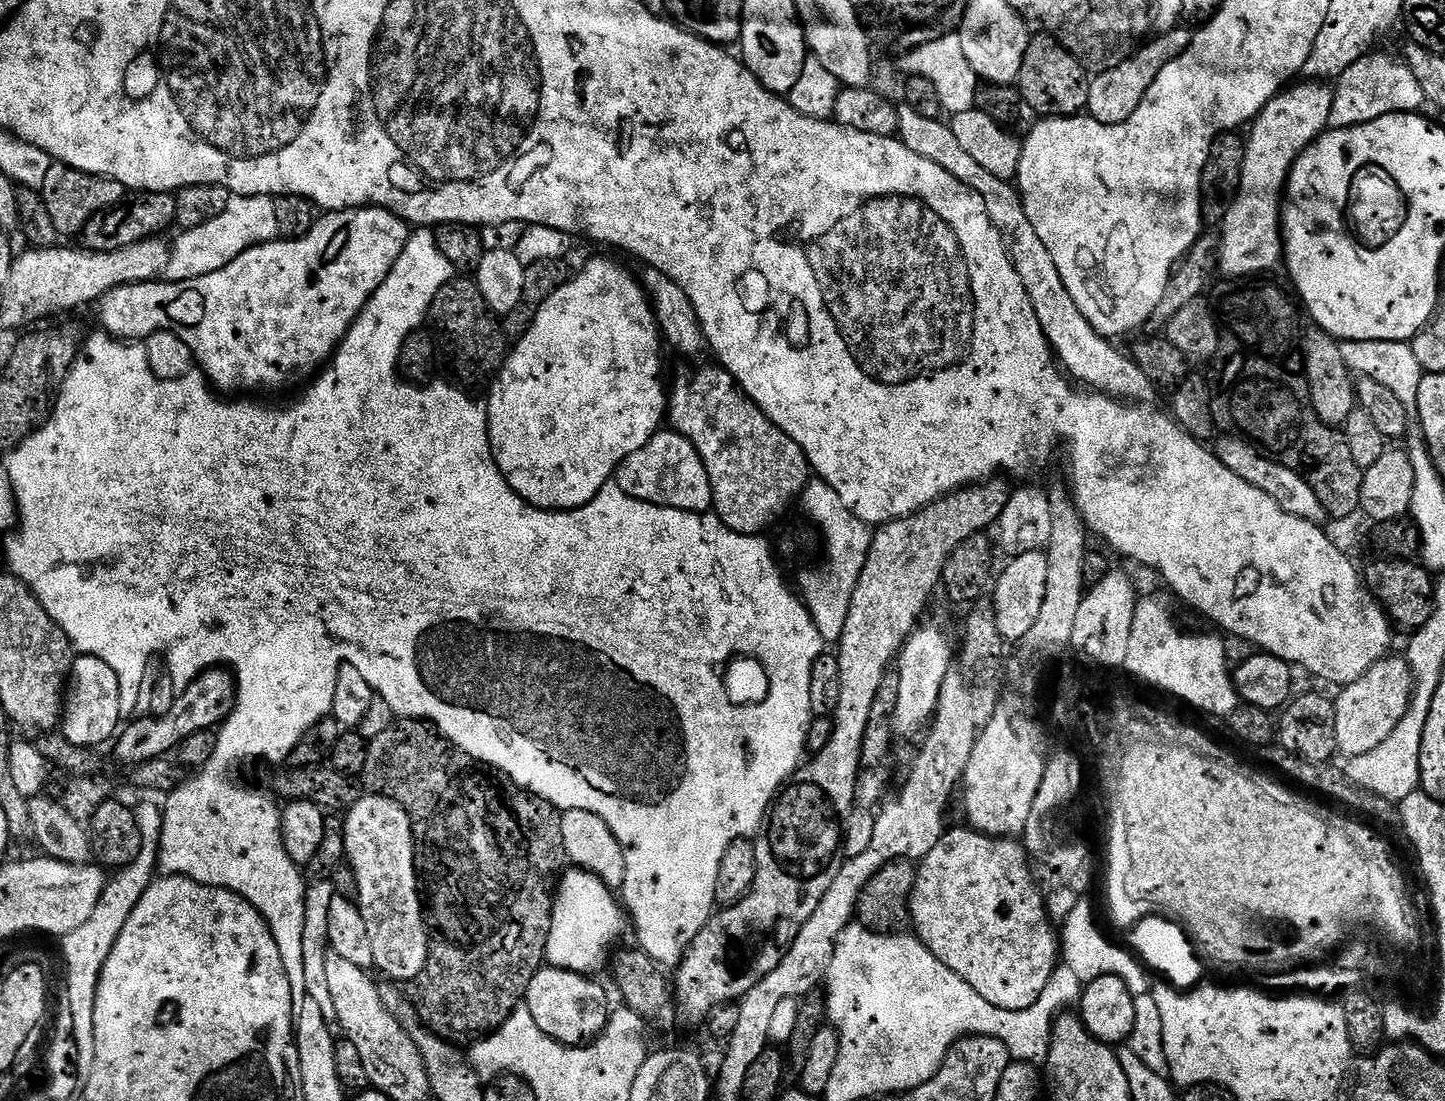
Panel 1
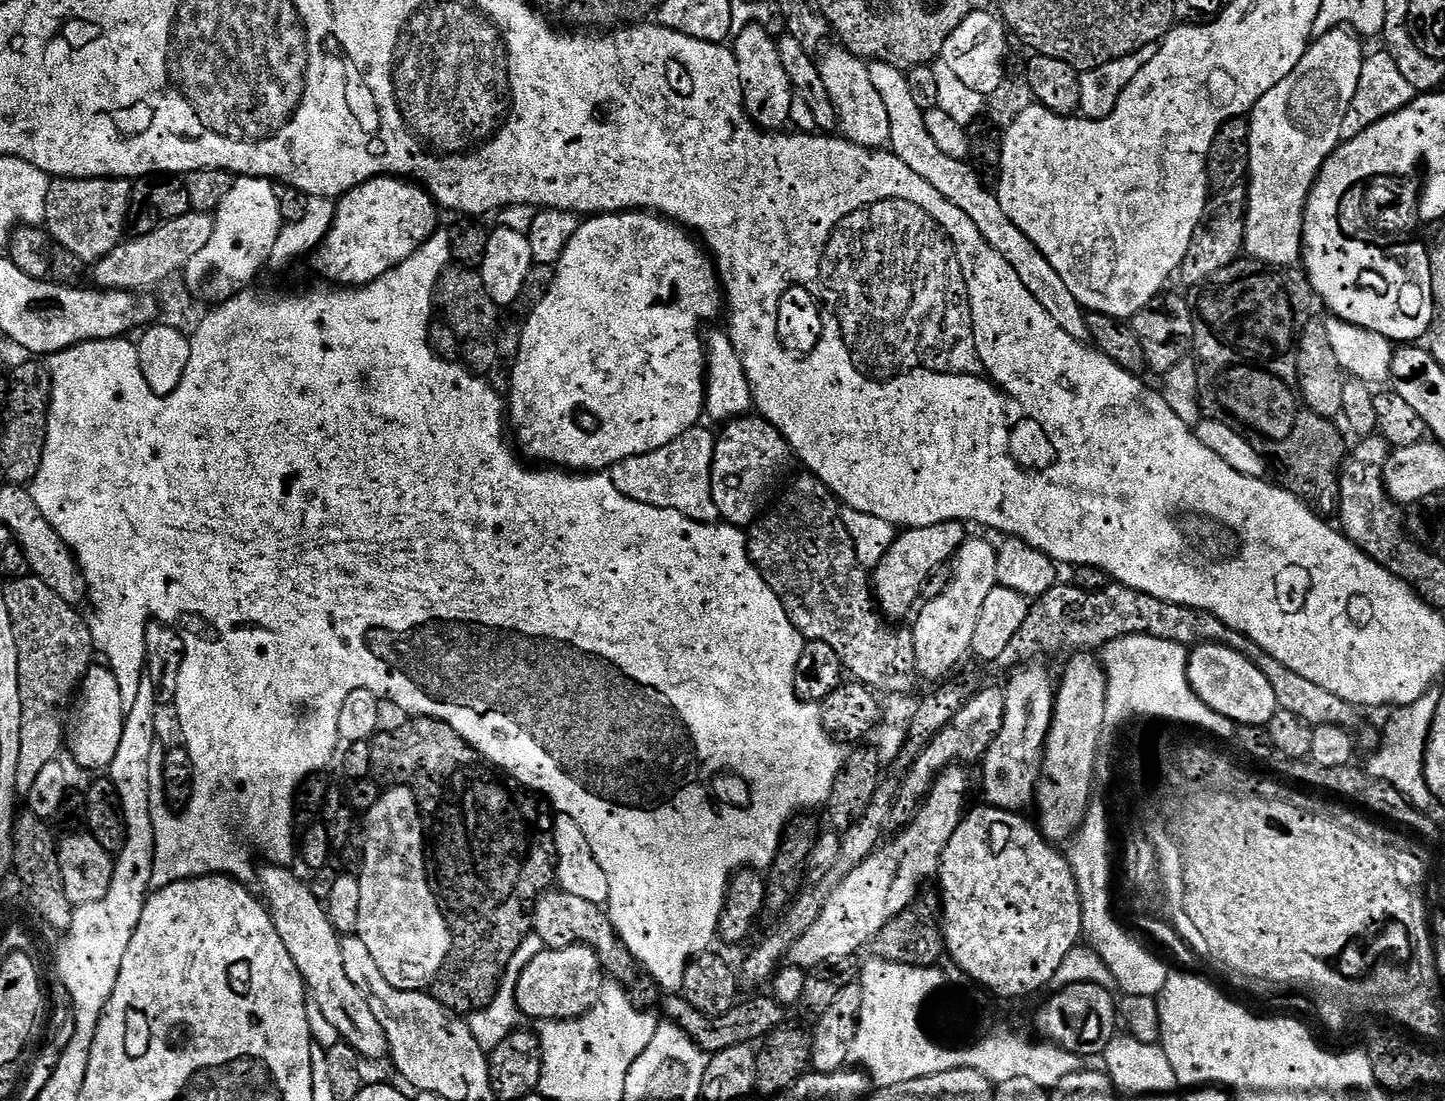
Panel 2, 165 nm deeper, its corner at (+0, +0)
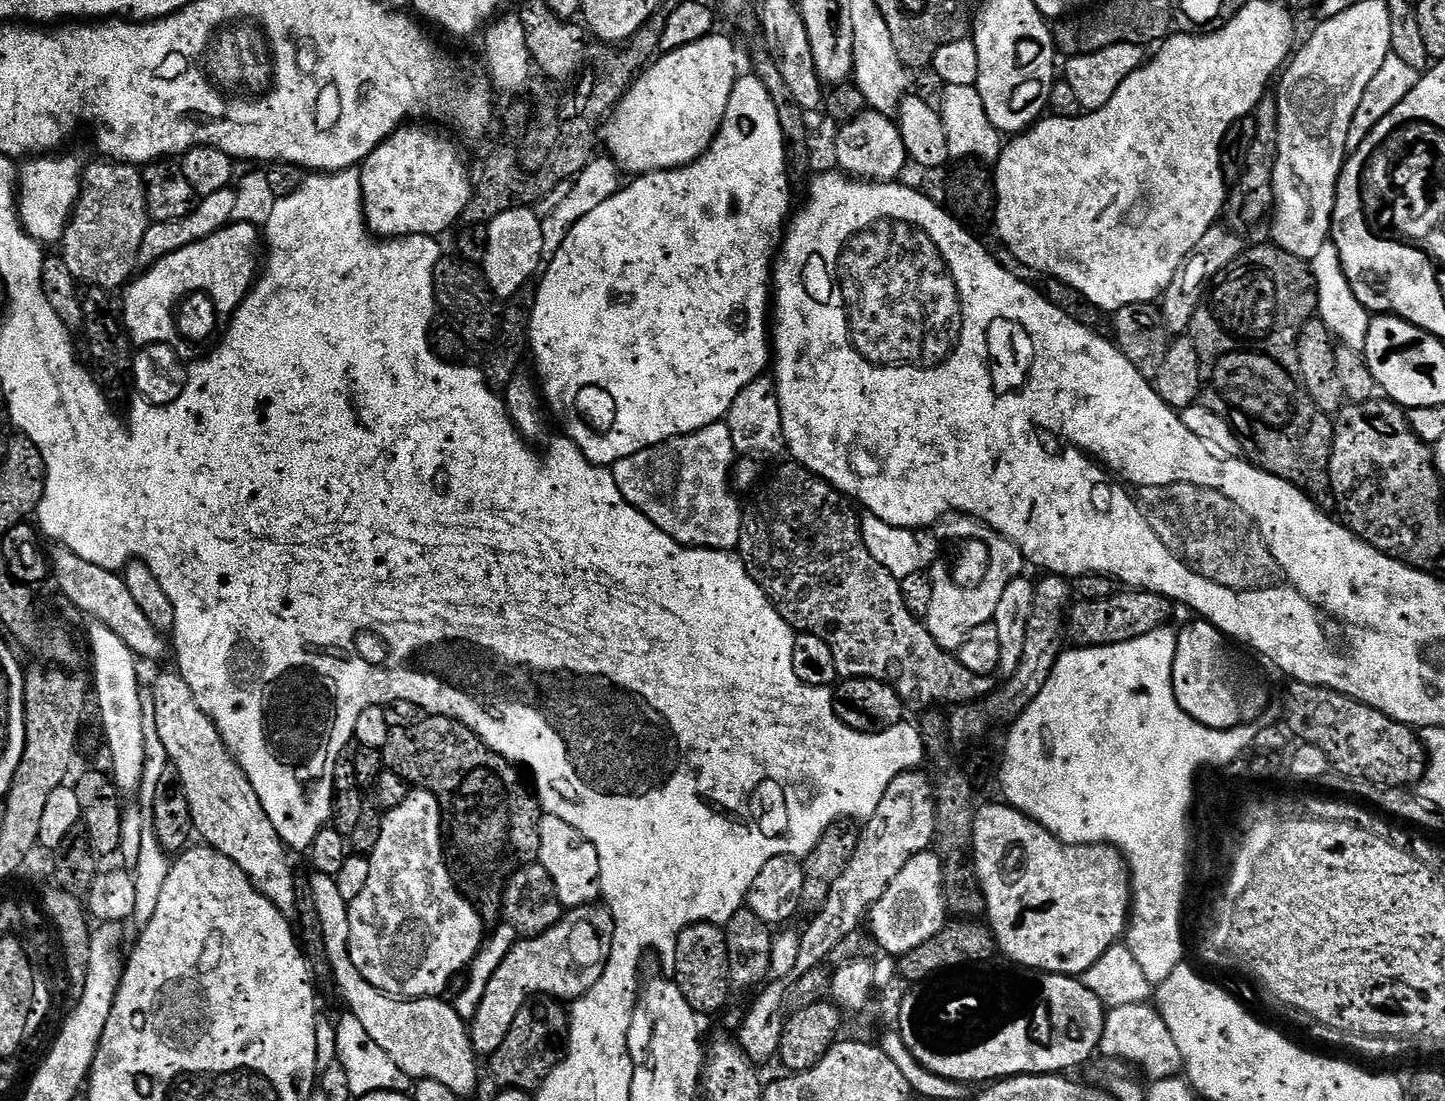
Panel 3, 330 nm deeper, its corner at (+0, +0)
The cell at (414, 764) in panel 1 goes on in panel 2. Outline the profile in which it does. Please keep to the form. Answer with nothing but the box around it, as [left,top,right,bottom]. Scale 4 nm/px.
[372,718,556,1018]

